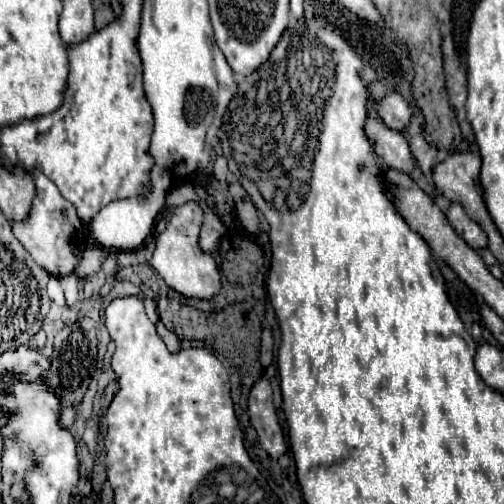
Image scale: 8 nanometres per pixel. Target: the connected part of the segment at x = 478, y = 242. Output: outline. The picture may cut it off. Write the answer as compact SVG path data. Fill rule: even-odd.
M452 203L450 209L446 211L446 217L450 221L450 225L454 227L454 231L474 249L484 249L488 245L488 239L484 237L484 231L480 229L480 225L476 225L462 209L460 203Z

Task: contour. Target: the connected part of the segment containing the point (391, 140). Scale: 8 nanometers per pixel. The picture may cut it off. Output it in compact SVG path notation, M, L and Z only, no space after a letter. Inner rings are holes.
M368 111L366 115L364 135L368 137L374 153L380 157L384 165L410 173L412 155L410 155L410 147L406 139L398 131L392 131L382 121L378 121L372 111Z

